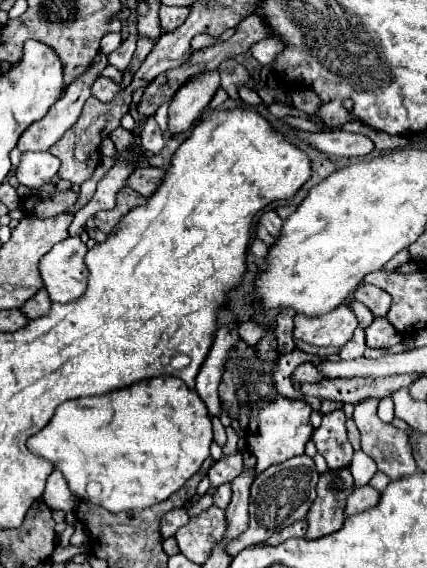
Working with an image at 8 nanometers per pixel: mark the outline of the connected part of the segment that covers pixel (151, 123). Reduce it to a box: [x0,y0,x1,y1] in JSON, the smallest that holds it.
[139,118,165,154]

